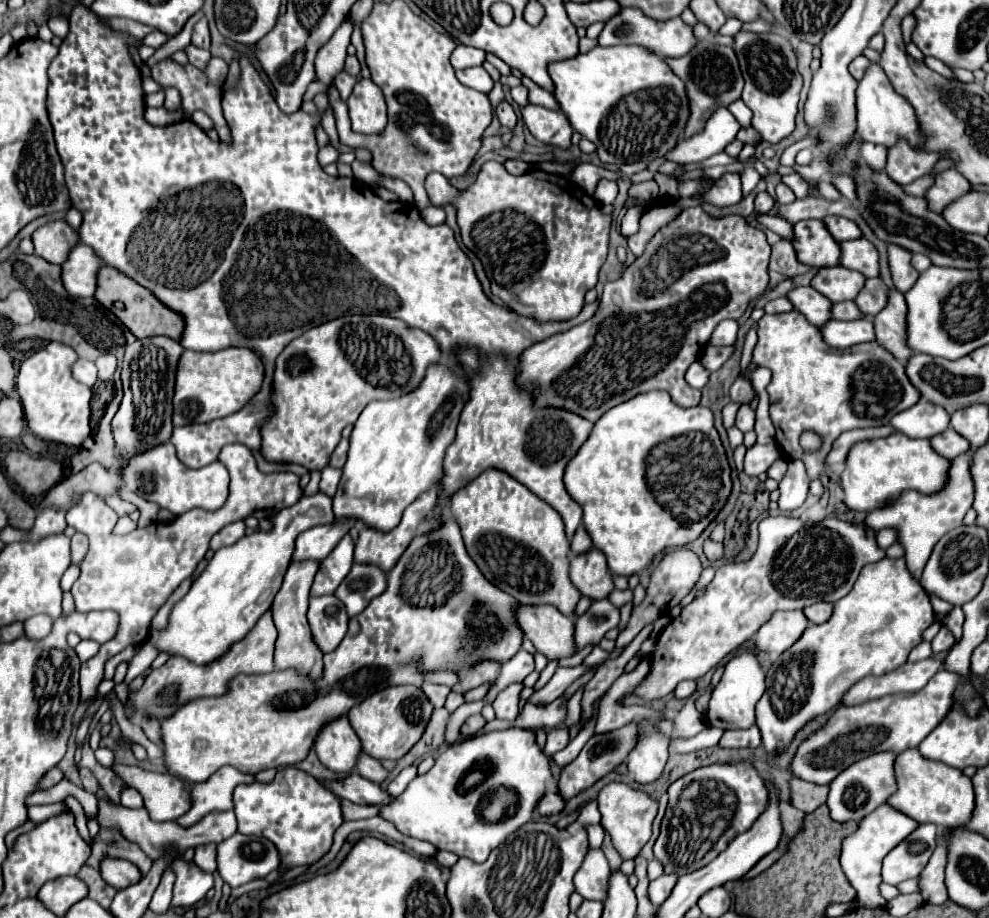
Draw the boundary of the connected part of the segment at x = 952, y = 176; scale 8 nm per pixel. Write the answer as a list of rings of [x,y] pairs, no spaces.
[[[953,169],[939,173],[935,177],[933,187],[925,195],[925,199],[929,203],[929,209],[941,213],[947,203],[951,203],[953,199],[957,199],[959,195],[969,193],[969,187],[971,185],[967,183],[967,179],[963,175],[959,175],[957,171],[953,171]]]

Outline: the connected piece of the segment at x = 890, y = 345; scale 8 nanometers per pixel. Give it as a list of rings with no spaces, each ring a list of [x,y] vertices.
[[[889,289],[887,307],[873,317],[877,341],[887,351],[891,351],[901,363],[905,363],[911,357],[911,349],[905,345],[905,337],[907,337],[905,315],[907,315],[905,297],[899,291]]]

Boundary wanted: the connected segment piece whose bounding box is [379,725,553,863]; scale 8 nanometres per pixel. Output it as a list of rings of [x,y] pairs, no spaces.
[[[515,725],[497,729],[487,735],[469,739],[461,745],[449,745],[437,757],[435,765],[425,773],[417,775],[391,805],[379,809],[379,817],[393,823],[397,831],[407,837],[429,841],[437,849],[451,851],[459,857],[469,857],[475,863],[483,863],[489,853],[503,843],[503,839],[533,819],[535,803],[545,793],[547,781],[551,781],[551,769],[547,755],[541,753],[535,733],[531,729],[519,729]]]

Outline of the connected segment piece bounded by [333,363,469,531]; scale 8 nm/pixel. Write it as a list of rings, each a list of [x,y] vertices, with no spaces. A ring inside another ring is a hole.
[[[433,363],[431,367],[427,367],[423,383],[415,391],[399,399],[371,401],[361,411],[355,429],[351,433],[349,459],[343,467],[339,491],[333,497],[335,517],[357,517],[365,525],[379,531],[391,531],[393,527],[397,527],[407,505],[411,505],[419,497],[419,493],[427,491],[433,483],[441,481],[443,455],[445,449],[455,439],[455,427],[467,399],[469,399],[469,379],[465,367],[461,365],[445,367],[445,363]]]

